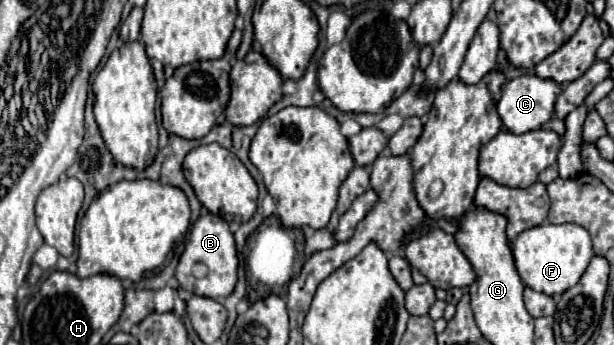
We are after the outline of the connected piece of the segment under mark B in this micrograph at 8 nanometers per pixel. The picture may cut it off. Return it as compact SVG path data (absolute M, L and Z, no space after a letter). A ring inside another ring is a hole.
M214 214L200 216L190 230L190 238L186 242L186 248L184 248L178 268L176 268L176 280L178 280L180 288L184 288L190 294L198 294L198 296L226 298L228 294L232 294L232 290L236 286L236 280L238 280L236 272L238 272L238 256L236 256L234 236L228 230L228 222ZM194 264L204 264L208 268L208 274L204 278L196 278L192 274Z

